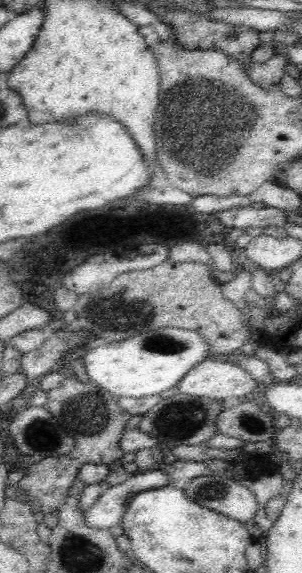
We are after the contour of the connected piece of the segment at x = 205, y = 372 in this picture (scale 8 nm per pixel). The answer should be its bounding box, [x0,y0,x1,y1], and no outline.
[176,358,255,401]

